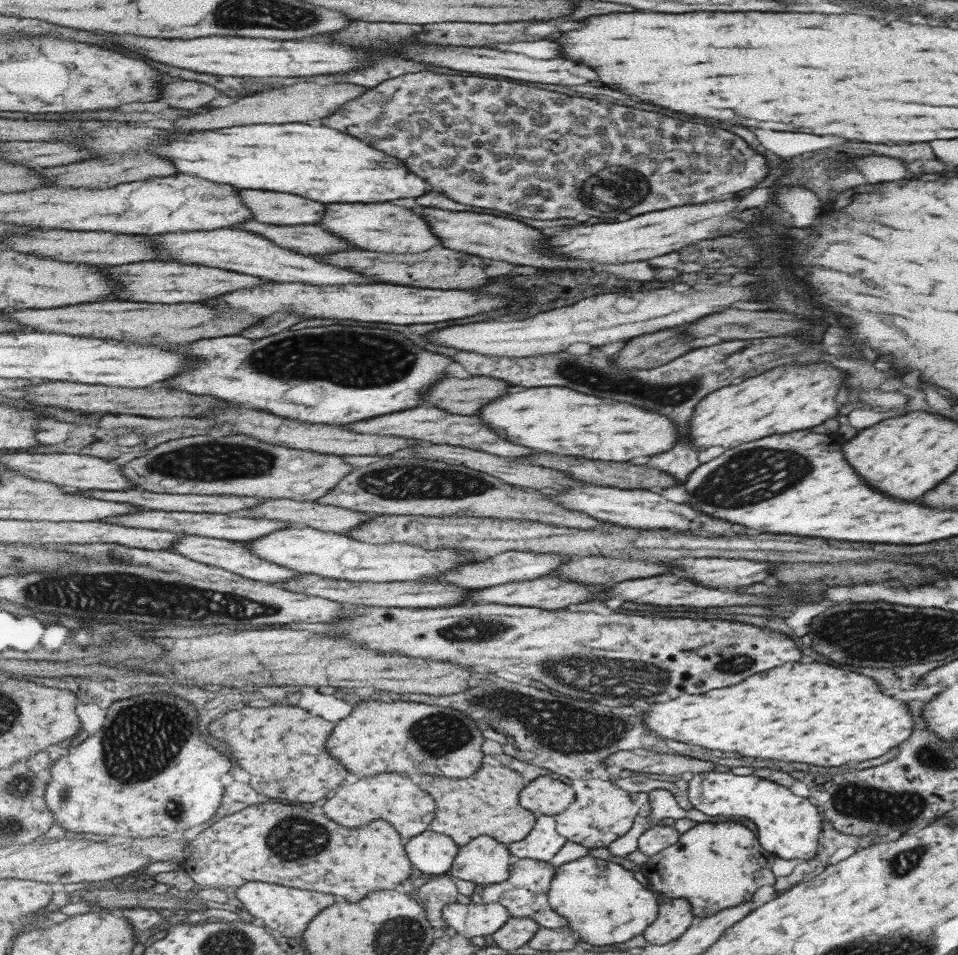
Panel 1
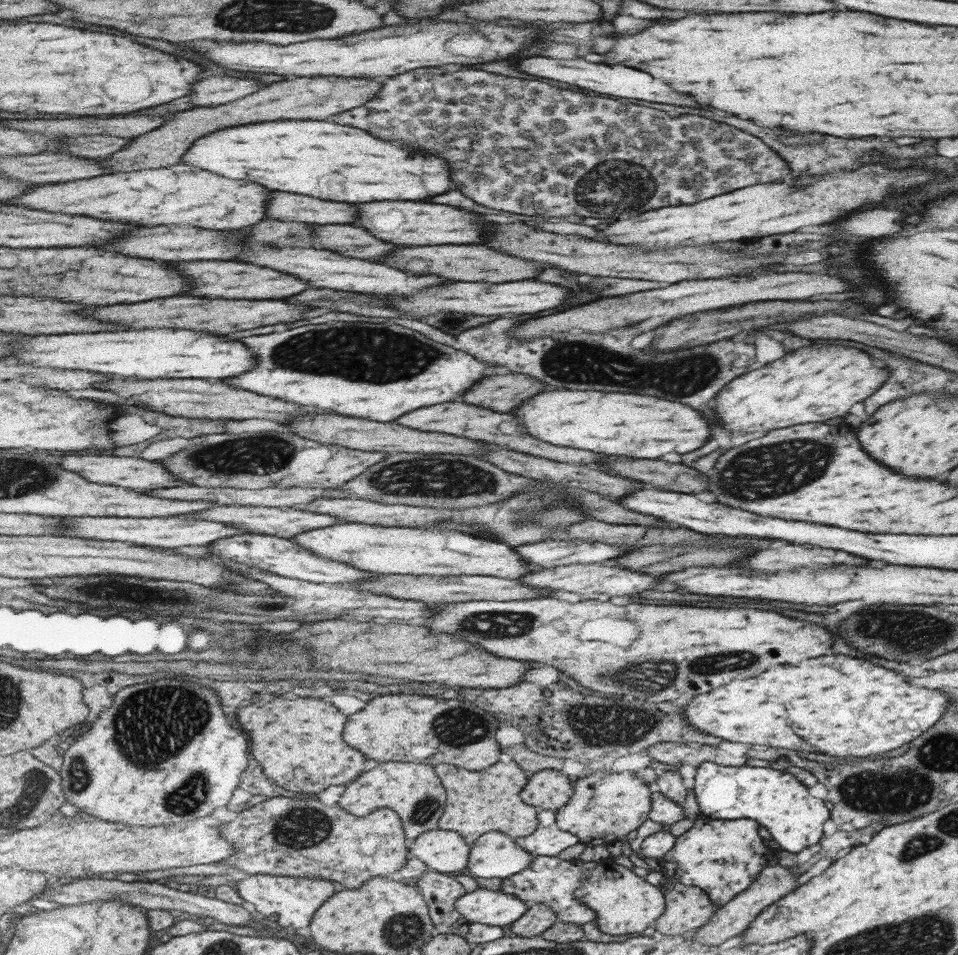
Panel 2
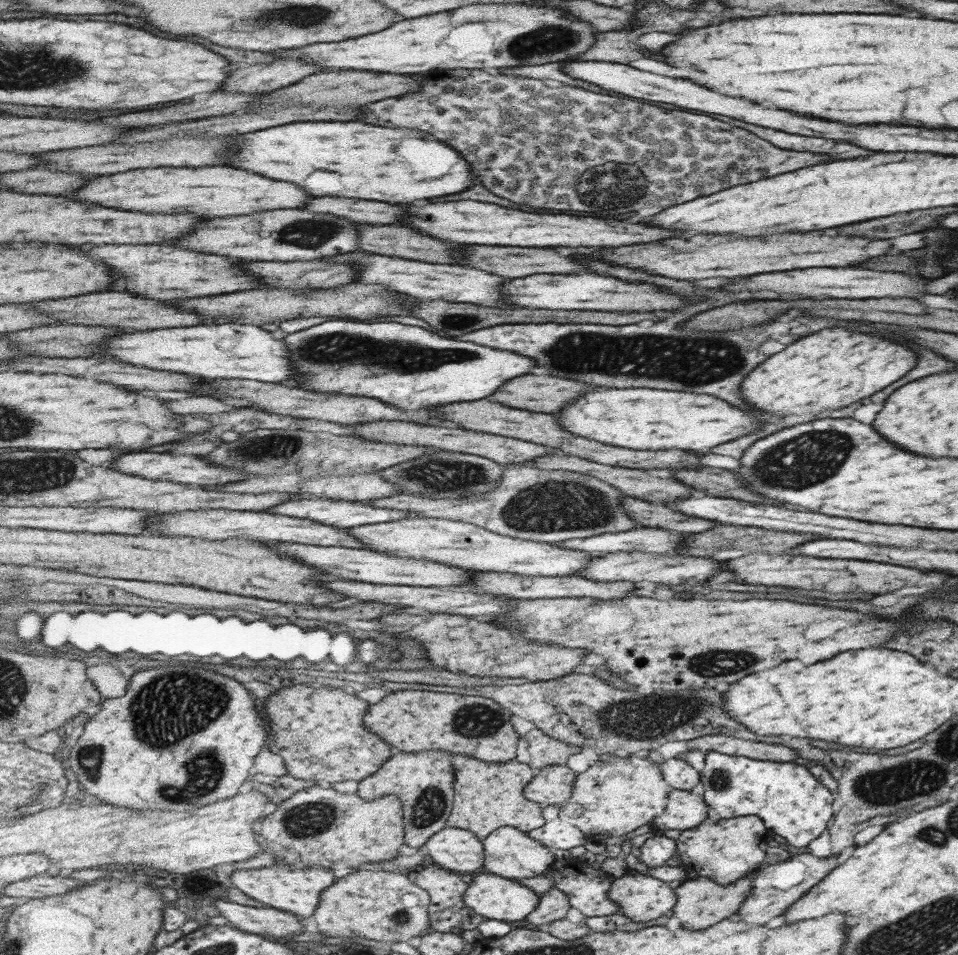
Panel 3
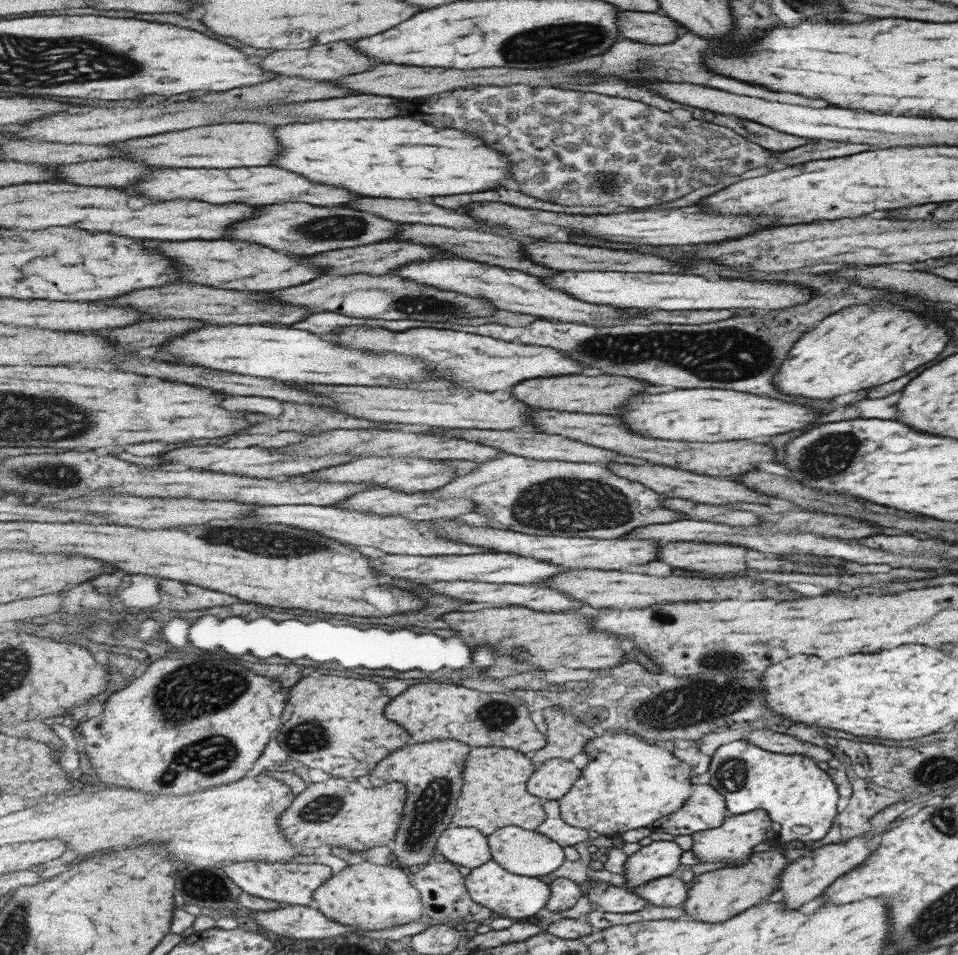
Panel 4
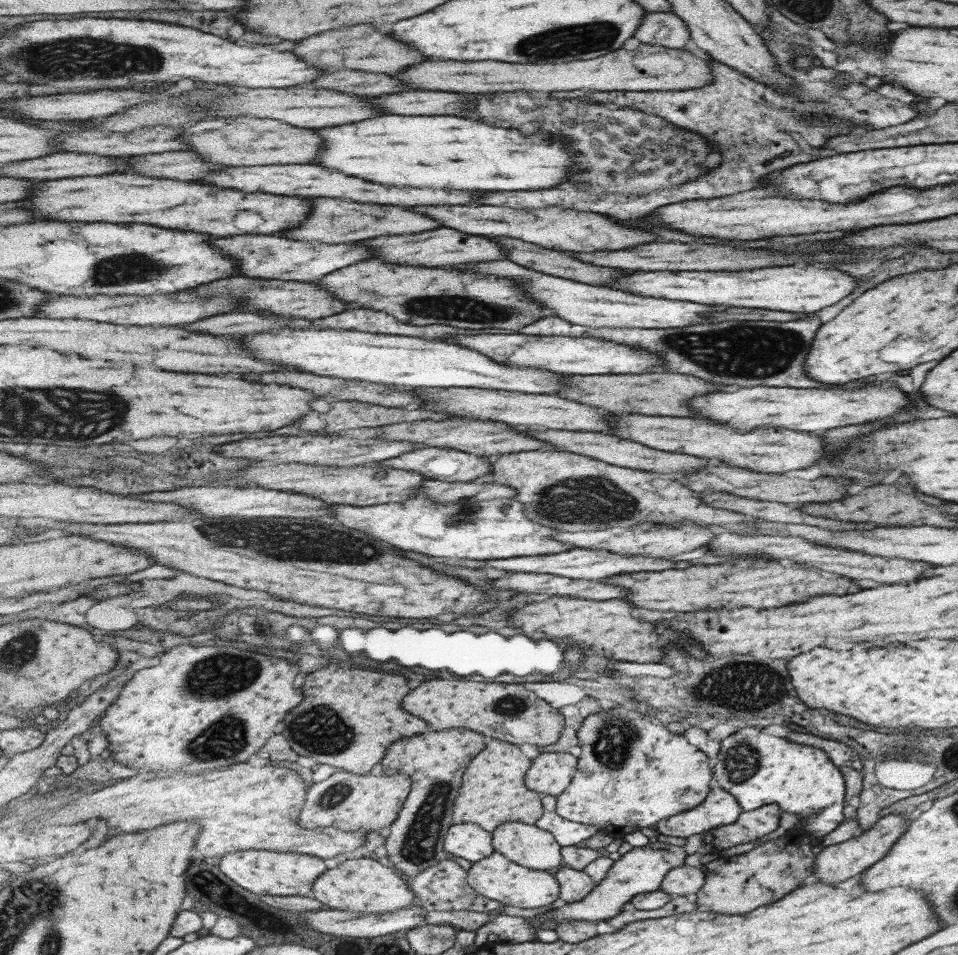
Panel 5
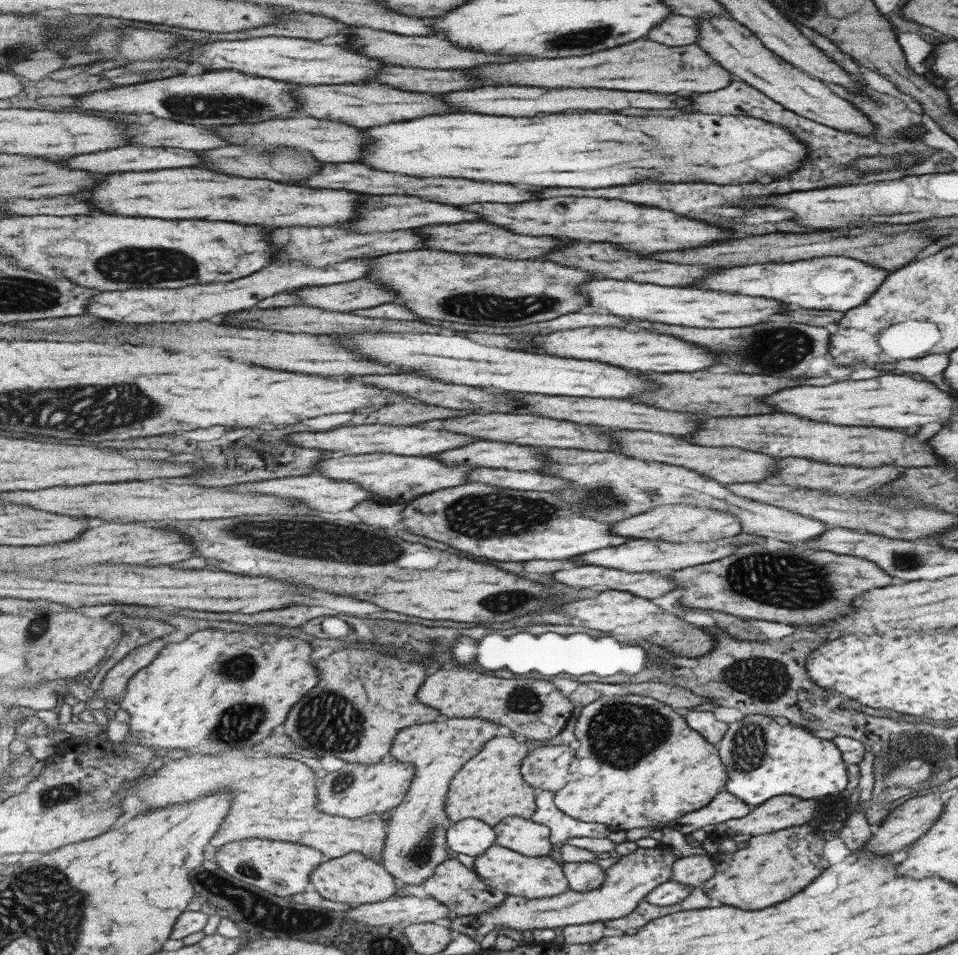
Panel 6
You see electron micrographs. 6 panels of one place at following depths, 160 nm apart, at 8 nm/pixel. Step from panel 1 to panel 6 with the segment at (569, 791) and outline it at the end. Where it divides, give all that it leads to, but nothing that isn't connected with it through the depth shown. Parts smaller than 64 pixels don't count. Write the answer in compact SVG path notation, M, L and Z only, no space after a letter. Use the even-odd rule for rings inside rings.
M568 745L542 746L530 751L522 763L522 775L525 780L538 790L551 790L557 793L570 781L570 768L576 757L576 751Z

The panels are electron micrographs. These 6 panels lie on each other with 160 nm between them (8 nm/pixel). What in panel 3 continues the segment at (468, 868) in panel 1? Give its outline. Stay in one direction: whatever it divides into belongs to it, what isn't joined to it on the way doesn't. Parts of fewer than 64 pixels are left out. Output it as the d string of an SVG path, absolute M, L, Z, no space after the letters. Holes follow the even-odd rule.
M502 826L494 830L484 840L485 864L483 870L509 879L533 878L551 870L553 863L559 860L553 850L542 842L531 838L529 832L523 832L513 826Z

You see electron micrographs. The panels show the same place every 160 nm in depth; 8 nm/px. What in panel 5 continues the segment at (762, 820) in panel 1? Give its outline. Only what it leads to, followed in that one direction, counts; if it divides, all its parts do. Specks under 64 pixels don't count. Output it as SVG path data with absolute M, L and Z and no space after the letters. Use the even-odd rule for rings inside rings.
M743 727L725 737L719 743L717 761L712 768L712 777L719 789L726 790L734 796L740 809L745 812L755 810L763 804L776 804L787 814L795 814L802 824L802 829L812 836L825 836L839 823L843 822L844 780L827 755L818 748L791 742L783 737L775 737L761 733L761 728Z

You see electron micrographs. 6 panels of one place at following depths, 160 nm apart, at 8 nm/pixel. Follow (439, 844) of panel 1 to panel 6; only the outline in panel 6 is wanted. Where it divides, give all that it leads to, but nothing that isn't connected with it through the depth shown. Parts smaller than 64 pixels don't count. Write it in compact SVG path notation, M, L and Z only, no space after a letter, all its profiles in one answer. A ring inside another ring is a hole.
M466 818L453 823L448 830L448 845L459 854L478 857L497 843L495 827L479 820Z

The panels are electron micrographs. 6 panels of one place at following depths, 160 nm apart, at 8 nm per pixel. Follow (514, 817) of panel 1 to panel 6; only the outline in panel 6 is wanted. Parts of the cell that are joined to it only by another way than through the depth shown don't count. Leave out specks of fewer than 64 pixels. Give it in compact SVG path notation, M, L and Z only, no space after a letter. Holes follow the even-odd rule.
M498 736L490 740L482 752L472 758L451 781L446 798L446 811L453 823L466 818L478 818L497 826L504 818L519 816L532 819L538 812L538 793L522 775L522 763L530 754L529 746L512 736Z

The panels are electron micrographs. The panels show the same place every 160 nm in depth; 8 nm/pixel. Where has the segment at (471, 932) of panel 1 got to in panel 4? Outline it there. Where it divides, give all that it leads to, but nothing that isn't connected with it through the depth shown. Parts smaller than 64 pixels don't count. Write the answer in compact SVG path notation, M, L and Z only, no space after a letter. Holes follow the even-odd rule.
M494 859L479 868L472 869L466 876L466 886L470 891L471 898L490 908L493 913L503 915L506 918L526 921L535 919L537 912L541 912L547 906L547 903L551 901L551 894L553 894L551 886L539 878L513 874L495 862Z

